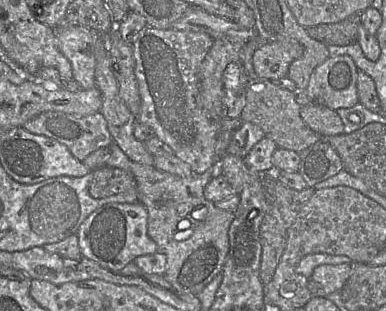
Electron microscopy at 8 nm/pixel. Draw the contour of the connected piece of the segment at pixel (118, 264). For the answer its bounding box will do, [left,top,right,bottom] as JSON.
[77,202,158,271]

